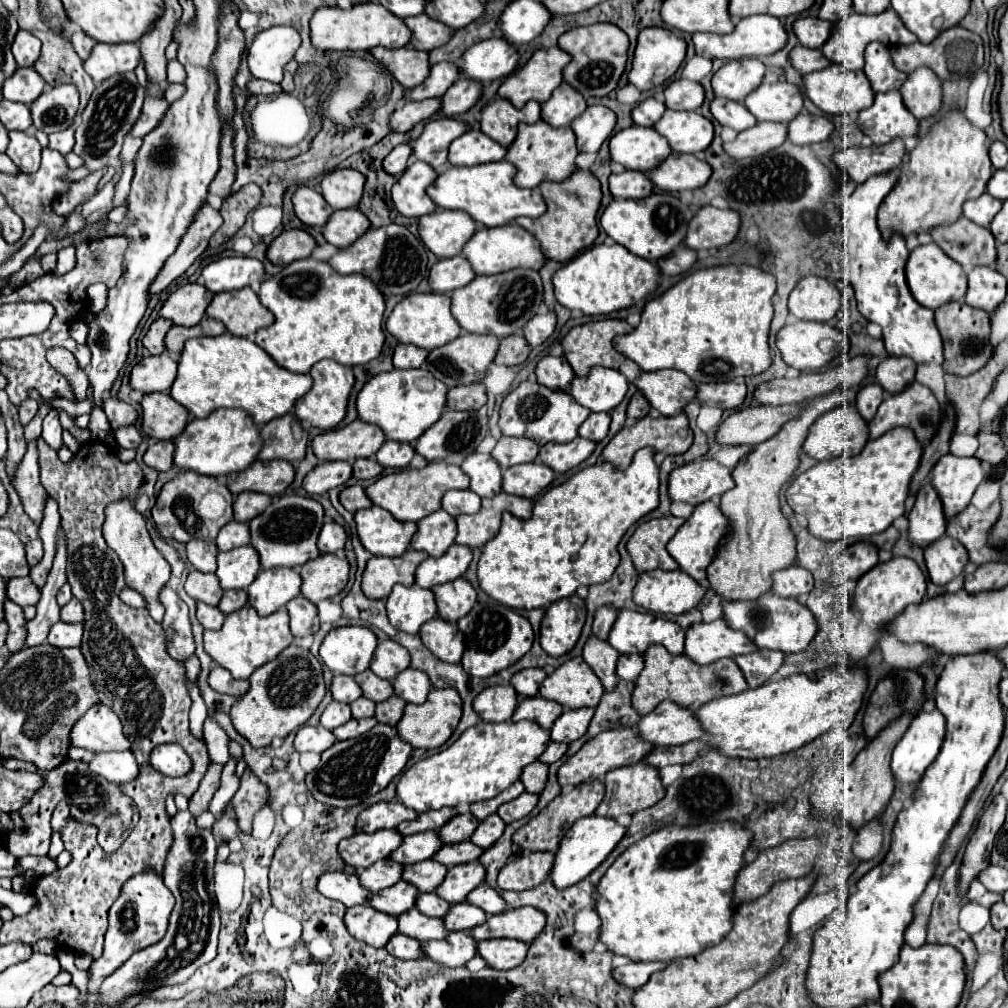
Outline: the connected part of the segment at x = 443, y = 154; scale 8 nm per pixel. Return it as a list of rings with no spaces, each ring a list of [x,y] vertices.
[[[435,118],[425,124],[423,134],[411,142],[413,156],[421,162],[427,162],[435,170],[439,170],[447,162],[449,142],[467,132],[465,124],[455,118]]]

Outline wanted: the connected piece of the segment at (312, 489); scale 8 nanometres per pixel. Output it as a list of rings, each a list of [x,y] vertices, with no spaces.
[[[319,462],[305,478],[303,488],[307,494],[325,494],[331,488],[345,484],[351,476],[351,464],[349,462]]]

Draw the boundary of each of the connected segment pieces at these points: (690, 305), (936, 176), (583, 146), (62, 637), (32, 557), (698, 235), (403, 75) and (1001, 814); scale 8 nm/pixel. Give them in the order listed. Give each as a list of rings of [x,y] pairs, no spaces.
[[[725,264],[725,266],[701,268],[679,280],[661,296],[647,302],[639,326],[629,334],[615,336],[613,346],[617,352],[631,358],[645,372],[677,368],[695,382],[725,382],[725,380],[741,380],[753,374],[761,374],[771,366],[769,324],[773,318],[775,290],[777,290],[775,276],[763,272],[757,266]]]
[[[951,108],[945,112],[937,122],[929,126],[929,130],[919,138],[917,146],[909,152],[909,160],[899,168],[899,180],[895,188],[887,194],[879,208],[879,228],[883,234],[899,232],[903,236],[911,232],[921,232],[921,230],[931,230],[939,224],[951,224],[961,216],[961,206],[963,202],[977,198],[985,192],[985,186],[993,174],[993,166],[989,160],[989,138],[985,130],[973,126],[963,110]]]
[[[589,106],[571,128],[577,136],[579,152],[599,152],[601,144],[609,138],[615,126],[615,114],[605,106]]]
[[[57,622],[57,624],[51,626],[47,642],[51,646],[57,646],[57,648],[71,648],[71,646],[79,646],[81,634],[83,634],[83,626],[81,624]]]
[[[37,538],[37,540],[33,540],[33,542],[27,542],[27,544],[25,544],[25,552],[27,552],[27,564],[29,564],[29,568],[37,566],[39,560],[43,558],[43,546],[41,546],[41,540]]]
[[[703,206],[687,226],[683,244],[691,250],[721,248],[729,244],[739,232],[739,214],[735,210],[719,210]]]
[[[403,46],[397,50],[373,48],[371,54],[393,74],[393,78],[403,88],[415,88],[415,86],[423,84],[423,80],[429,74],[427,52],[419,52],[415,48]]]
[[[997,794],[991,800],[991,804],[987,806],[987,810],[983,812],[983,816],[979,818],[973,836],[969,838],[969,844],[967,844],[967,850],[963,856],[963,864],[959,870],[961,890],[967,890],[971,880],[977,878],[977,874],[989,864],[995,836],[1005,820],[1005,810],[1007,810],[1007,800],[1003,794]]]

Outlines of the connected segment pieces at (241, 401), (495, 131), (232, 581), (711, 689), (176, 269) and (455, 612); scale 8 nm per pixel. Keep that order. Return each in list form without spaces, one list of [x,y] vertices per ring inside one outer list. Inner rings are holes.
[[[231,334],[191,338],[179,358],[177,378],[169,390],[191,416],[205,418],[215,408],[241,408],[257,426],[291,412],[297,398],[307,394],[313,380],[309,374],[293,374],[273,362],[255,342]]]
[[[493,98],[483,110],[481,110],[481,132],[485,132],[489,138],[499,142],[501,146],[509,146],[517,136],[517,124],[527,122],[535,124],[537,118],[537,102],[527,102],[521,110],[515,108],[509,100]]]
[[[241,546],[217,554],[217,578],[223,590],[247,590],[259,574],[259,554],[251,546]]]
[[[661,644],[649,646],[647,652],[643,654],[643,658],[645,658],[645,668],[641,670],[641,674],[635,682],[635,690],[631,694],[631,704],[639,712],[639,716],[649,714],[663,700],[671,700],[671,702],[677,702],[681,706],[695,710],[715,698],[739,694],[739,692],[747,690],[747,682],[743,678],[743,672],[739,670],[739,666],[731,658],[721,658],[713,664],[701,666],[685,654],[681,654],[681,656],[669,654],[667,648]]]
[[[205,204],[195,216],[195,222],[191,222],[191,228],[187,230],[187,234],[181,238],[181,244],[175,250],[175,254],[165,262],[163,270],[151,284],[149,294],[165,290],[175,278],[179,278],[195,262],[195,258],[205,252],[205,248],[209,246],[209,238],[215,234],[215,230],[221,224],[223,224],[221,214],[213,210],[209,204]]]
[[[457,578],[441,586],[433,586],[431,590],[435,594],[439,616],[451,624],[463,618],[477,600],[477,592],[465,578]]]

